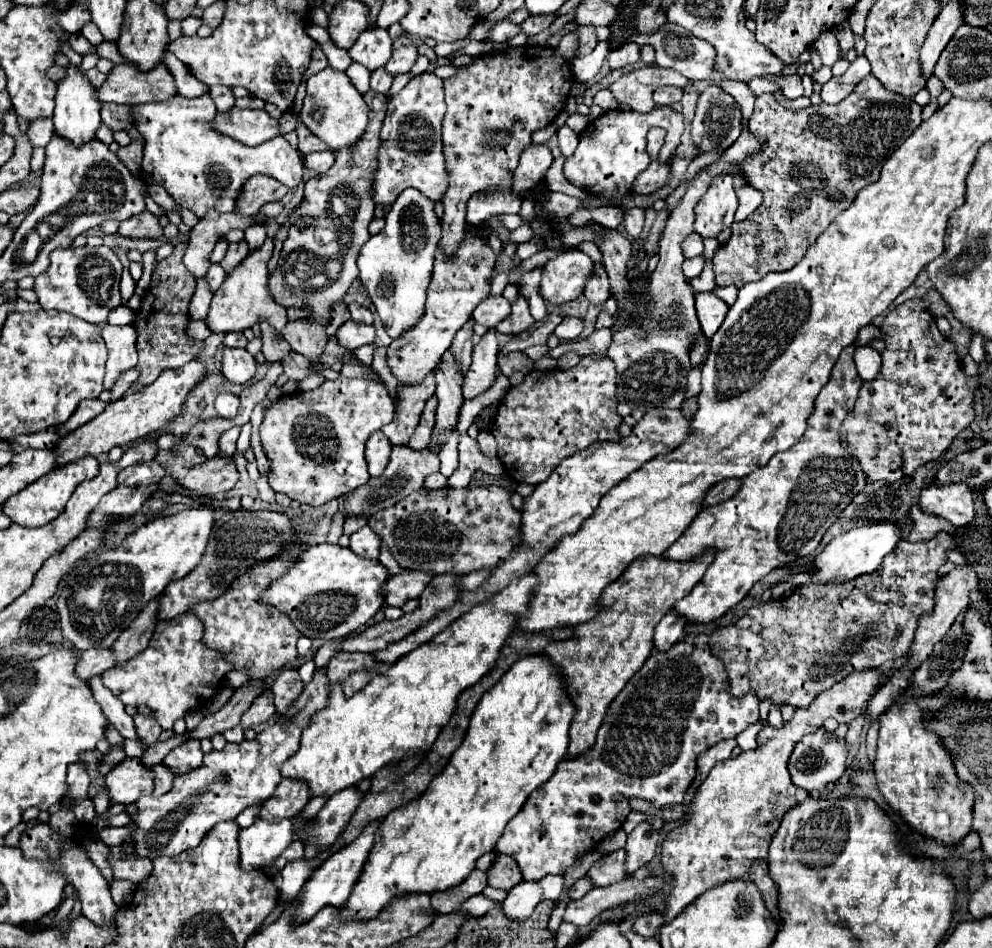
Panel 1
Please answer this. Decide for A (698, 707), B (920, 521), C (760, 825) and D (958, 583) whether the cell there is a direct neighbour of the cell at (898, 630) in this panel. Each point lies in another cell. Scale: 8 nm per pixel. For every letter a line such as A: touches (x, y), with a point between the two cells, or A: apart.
A: touches (726, 675)
B: touches (940, 531)
C: touches (834, 685)
D: touches (920, 619)

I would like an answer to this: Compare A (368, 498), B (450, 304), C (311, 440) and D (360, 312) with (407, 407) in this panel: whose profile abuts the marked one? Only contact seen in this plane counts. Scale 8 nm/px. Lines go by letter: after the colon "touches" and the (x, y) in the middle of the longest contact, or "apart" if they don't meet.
A: touches (400, 447)
B: touches (418, 383)
C: touches (392, 419)
D: apart

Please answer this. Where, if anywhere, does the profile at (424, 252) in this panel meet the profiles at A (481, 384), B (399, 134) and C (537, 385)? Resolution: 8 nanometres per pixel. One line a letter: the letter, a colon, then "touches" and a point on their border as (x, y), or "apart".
A: apart
B: touches (418, 192)
C: apart

